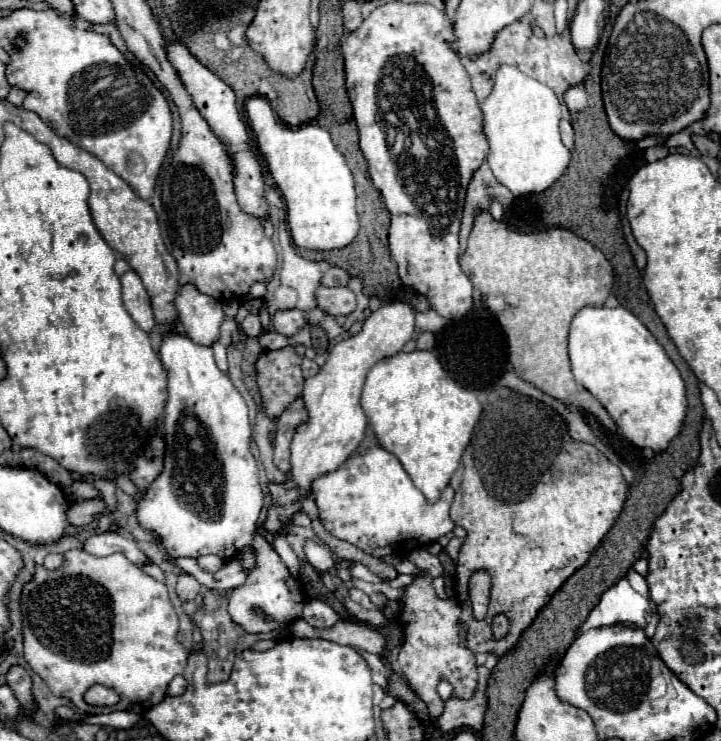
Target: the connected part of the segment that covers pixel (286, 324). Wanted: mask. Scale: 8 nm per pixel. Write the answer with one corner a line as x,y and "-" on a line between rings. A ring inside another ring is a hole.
284,310
284,312
276,312
272,316
274,330
284,336
298,334
304,324
306,324
306,318
304,318
304,312
300,312
300,310

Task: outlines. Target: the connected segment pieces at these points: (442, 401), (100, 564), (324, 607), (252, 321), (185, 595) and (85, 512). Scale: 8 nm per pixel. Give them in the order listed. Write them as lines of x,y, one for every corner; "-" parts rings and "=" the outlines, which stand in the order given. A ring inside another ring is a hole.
414,350
380,360
362,390
362,408
378,444
394,454
428,502
436,502
460,466
482,406
476,392
456,384
432,352
=
68,550
60,568
46,570
44,566
36,566
32,580
22,588
20,612
26,662
46,682
54,696
68,698
86,714
108,714
114,710
144,714
164,700
170,680
184,672
190,656
190,652
176,640
178,616
168,598
166,584
144,574
118,552
100,558
84,550
-
92,684
112,688
120,696
120,702
116,706
86,704
84,694
=
308,600
302,612
302,618
314,628
332,628
338,622
336,612
322,600
=
248,314
242,324
240,324
240,330
246,334
246,336
258,336
262,326
260,326
260,318
256,314
=
180,574
178,576
178,584
176,584
176,594
182,602
188,602
188,600
194,600
200,592
200,582
190,576
190,574
=
84,500
84,502
76,502
68,508
66,518
70,524
78,524
84,526
92,520
92,516
100,516
104,512
104,502
102,500

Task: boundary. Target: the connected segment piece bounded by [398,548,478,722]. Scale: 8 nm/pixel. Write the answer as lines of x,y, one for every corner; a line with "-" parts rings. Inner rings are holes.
416,548
414,552
410,552
408,558
414,564
422,566
426,574
416,576
400,600
404,608
398,616
398,622
404,628
404,642
402,642
398,662
402,672
408,676
410,688
426,702
430,720
436,722
440,714
444,712
444,700
436,692
438,682
440,680
450,682
454,698
470,700
478,684
478,666
476,666
474,654
468,648
464,648
464,636
460,636
460,624
458,624
460,606
454,600
438,598
432,588
432,578
444,572
438,556
430,554
424,548

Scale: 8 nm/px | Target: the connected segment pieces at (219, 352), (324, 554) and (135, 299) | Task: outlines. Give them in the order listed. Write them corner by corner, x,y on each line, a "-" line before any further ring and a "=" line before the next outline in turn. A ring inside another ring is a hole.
214,342
214,344
212,344
212,350
214,350
214,358
216,358
218,368
220,368
222,372
226,372
226,366
228,366
228,362
226,362
226,346
222,346
220,342
=
306,542
304,550
306,550
308,562
310,562
316,570
328,570
330,566
334,566
334,560
330,558
330,552
328,552
324,546
320,546
320,544
316,544
316,542
=
128,270
126,274
120,276
120,282
122,282
124,308
128,310
132,320
144,332
152,332
152,328
154,328
154,312
152,312
150,296
148,296
140,276
134,270

